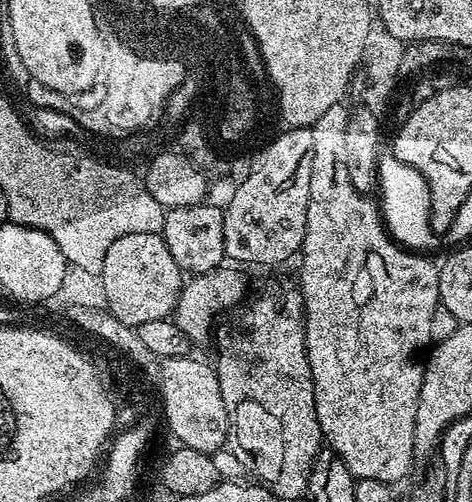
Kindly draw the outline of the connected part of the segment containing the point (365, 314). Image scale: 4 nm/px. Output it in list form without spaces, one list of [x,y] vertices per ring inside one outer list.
[[[339,103],[328,107],[320,119],[316,119],[314,125],[309,126],[312,131],[312,183],[308,187],[308,227],[304,235],[304,243],[300,250],[302,257],[302,308],[304,310],[304,324],[306,327],[306,354],[314,380],[314,402],[316,403],[316,415],[320,423],[320,431],[325,444],[333,449],[334,454],[344,459],[344,467],[352,471],[355,479],[380,479],[387,483],[395,483],[401,477],[410,473],[414,465],[416,454],[414,451],[414,428],[416,427],[416,403],[420,399],[420,387],[422,386],[422,371],[424,368],[424,350],[431,344],[431,322],[433,312],[440,302],[438,299],[438,270],[437,264],[429,261],[429,256],[418,251],[403,248],[387,232],[383,222],[383,215],[379,206],[370,202],[367,194],[356,191],[348,179],[348,167],[344,152],[344,131],[350,122],[351,110],[345,109],[345,104]]]

